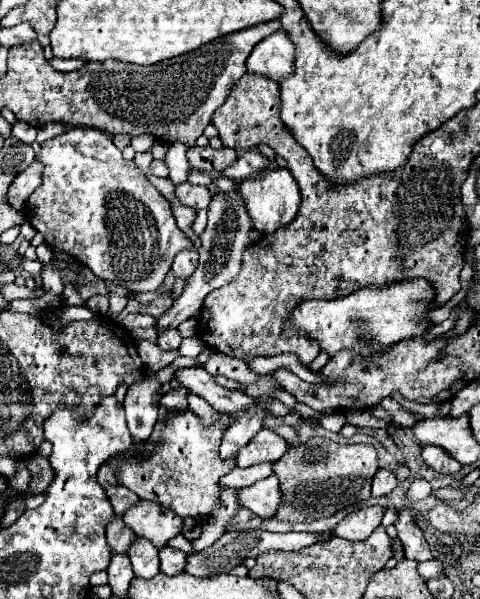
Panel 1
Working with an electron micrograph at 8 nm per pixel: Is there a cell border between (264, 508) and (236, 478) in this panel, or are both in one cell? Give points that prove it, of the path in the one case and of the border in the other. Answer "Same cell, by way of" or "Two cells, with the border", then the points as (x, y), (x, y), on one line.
Two cells, with the border (238, 490), (242, 489), (243, 487), (251, 486), (254, 482), (257, 482), (258, 480), (273, 475)

